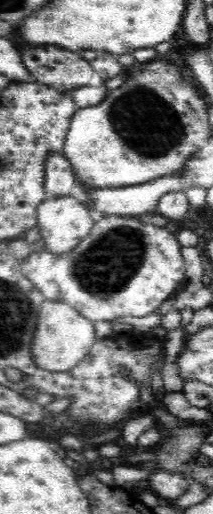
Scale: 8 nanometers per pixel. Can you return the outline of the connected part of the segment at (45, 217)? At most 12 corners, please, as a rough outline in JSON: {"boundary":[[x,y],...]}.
{"boundary":[[74,196],[45,198],[39,230],[51,254],[69,254],[97,218]]}

